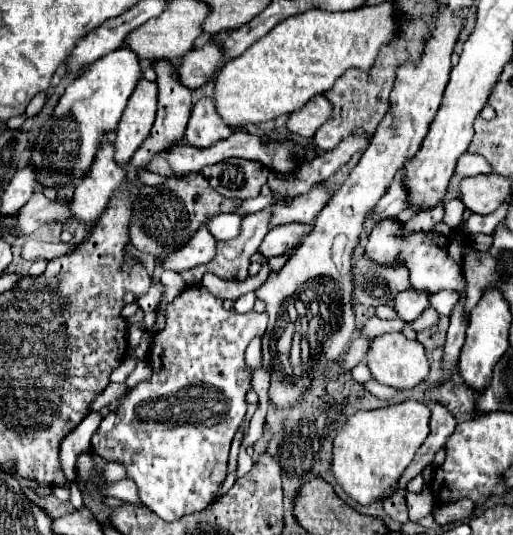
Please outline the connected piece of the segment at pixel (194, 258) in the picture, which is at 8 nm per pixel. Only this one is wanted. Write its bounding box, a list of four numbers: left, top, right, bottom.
[158,227,218,271]

